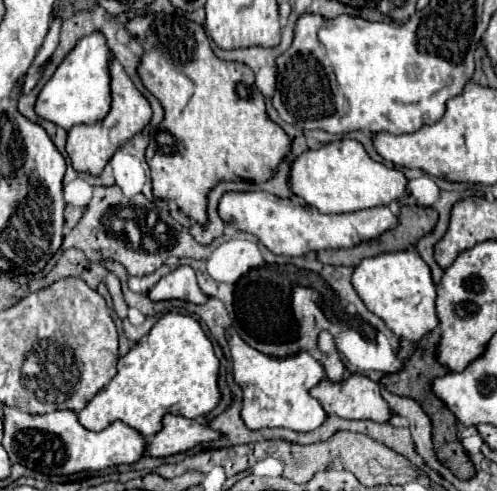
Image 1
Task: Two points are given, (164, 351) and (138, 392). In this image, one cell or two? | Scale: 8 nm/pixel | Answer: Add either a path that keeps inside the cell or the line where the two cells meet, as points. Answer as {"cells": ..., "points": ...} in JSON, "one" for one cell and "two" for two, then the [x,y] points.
{"cells":"one","points":[[144,393]]}

